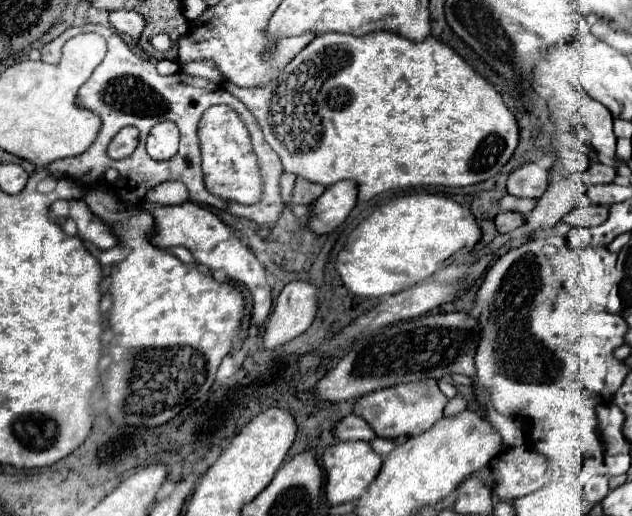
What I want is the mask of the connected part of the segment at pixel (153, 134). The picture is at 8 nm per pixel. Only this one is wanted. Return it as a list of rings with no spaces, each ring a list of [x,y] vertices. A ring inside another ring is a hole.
[[[162,121],[154,125],[146,139],[148,155],[176,155],[178,137],[180,133],[178,133],[178,127],[174,127],[174,123]]]

